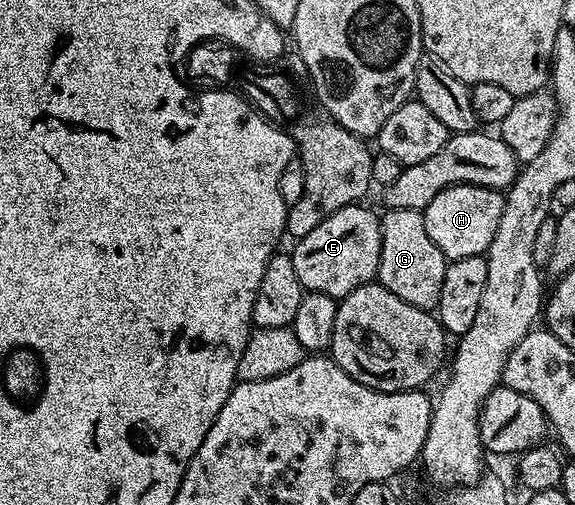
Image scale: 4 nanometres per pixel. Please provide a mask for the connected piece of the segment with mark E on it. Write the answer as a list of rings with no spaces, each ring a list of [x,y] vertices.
[[[364,204],[347,206],[334,212],[334,216],[326,216],[314,232],[299,238],[293,246],[296,247],[290,250],[290,257],[294,272],[298,272],[305,291],[339,300],[376,278],[382,248],[380,218]]]

